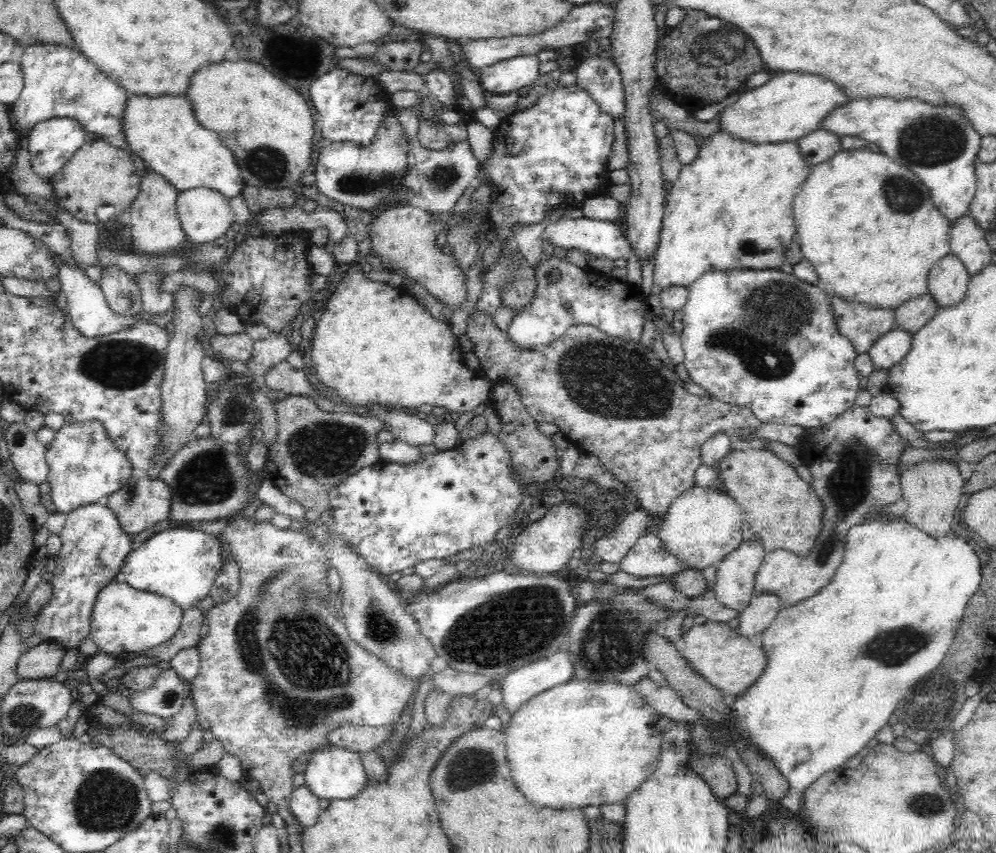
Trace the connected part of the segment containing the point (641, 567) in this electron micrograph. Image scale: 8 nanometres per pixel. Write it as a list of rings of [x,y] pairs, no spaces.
[[[649,531],[642,532],[636,544],[619,562],[620,571],[632,576],[672,576],[686,569],[686,564],[664,551],[657,536]]]

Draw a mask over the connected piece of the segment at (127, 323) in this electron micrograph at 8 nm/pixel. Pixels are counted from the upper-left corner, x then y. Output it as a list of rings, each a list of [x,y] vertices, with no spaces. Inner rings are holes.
[[[54,254],[54,257],[58,271],[60,271],[60,274],[58,274],[58,287],[66,297],[68,308],[70,309],[71,322],[76,327],[77,332],[84,335],[85,338],[100,338],[103,335],[110,335],[133,326],[142,320],[152,322],[160,327],[164,327],[164,324],[173,320],[172,311],[166,313],[166,316],[154,316],[154,318],[146,317],[145,315],[139,318],[123,318],[115,314],[108,307],[105,294],[99,287],[99,284],[92,282],[84,270],[75,270],[74,267],[70,267],[64,261],[60,261],[58,255]]]

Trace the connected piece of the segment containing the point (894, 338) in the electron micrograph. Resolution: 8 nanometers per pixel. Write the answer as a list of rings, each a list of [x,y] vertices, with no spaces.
[[[893,328],[884,337],[876,340],[869,349],[874,371],[888,371],[908,354],[913,335],[904,329]]]

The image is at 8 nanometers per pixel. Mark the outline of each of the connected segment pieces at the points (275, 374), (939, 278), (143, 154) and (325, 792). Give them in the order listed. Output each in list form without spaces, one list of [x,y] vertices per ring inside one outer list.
[[[282,360],[267,372],[264,384],[274,392],[285,392],[292,396],[311,396],[320,410],[334,413],[338,410],[338,406],[330,401],[324,390],[308,383],[302,368],[295,369],[287,360]]]
[[[950,253],[932,267],[927,292],[939,308],[954,307],[962,303],[970,278],[962,261]]]
[[[128,95],[123,111],[123,134],[131,153],[137,154],[179,193],[206,187],[222,193],[228,200],[241,194],[246,184],[234,153],[218,133],[198,122],[187,95],[159,95],[156,98]]]
[[[332,747],[332,750],[316,752],[310,758],[310,764],[308,764],[305,774],[305,784],[311,793],[318,799],[328,799],[331,801],[354,799],[362,794],[369,778],[360,755],[356,752],[342,749],[342,747]]]

